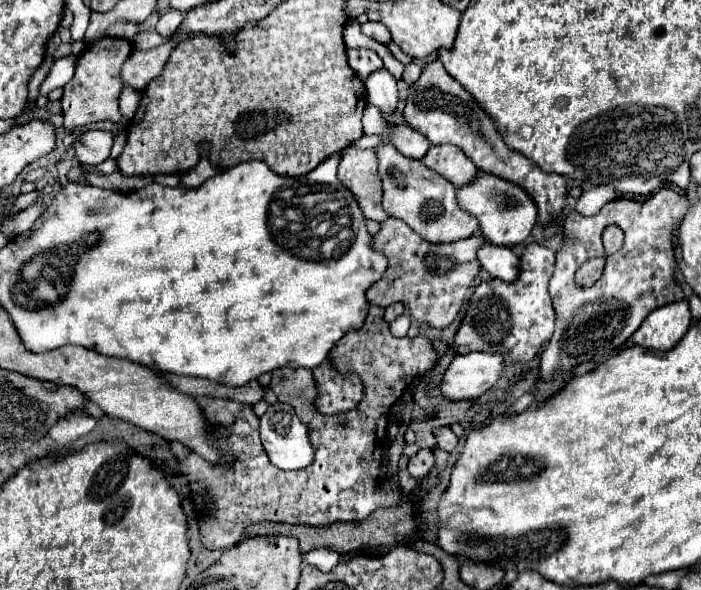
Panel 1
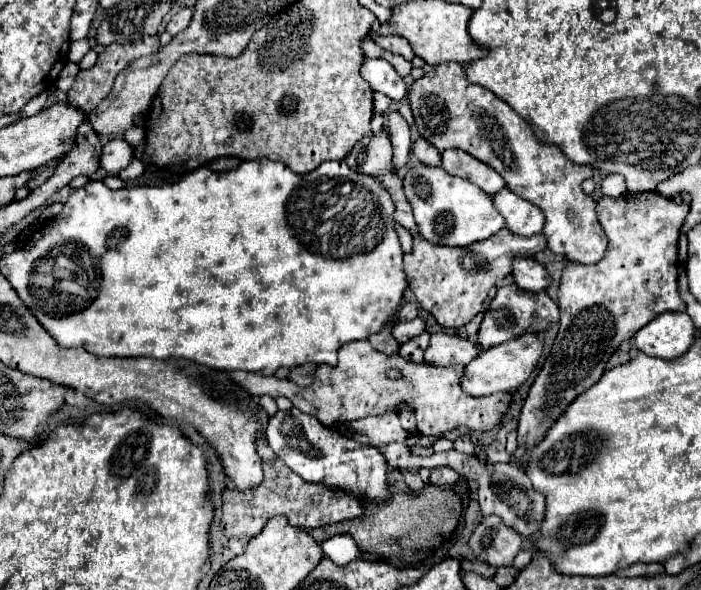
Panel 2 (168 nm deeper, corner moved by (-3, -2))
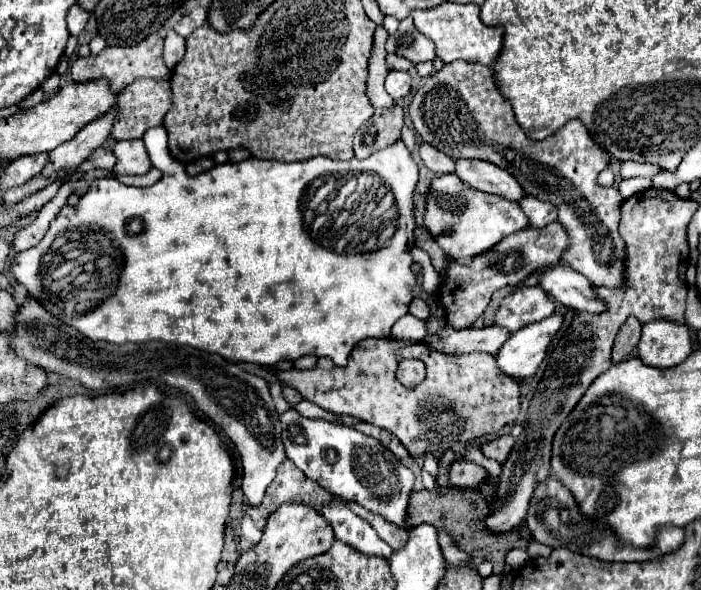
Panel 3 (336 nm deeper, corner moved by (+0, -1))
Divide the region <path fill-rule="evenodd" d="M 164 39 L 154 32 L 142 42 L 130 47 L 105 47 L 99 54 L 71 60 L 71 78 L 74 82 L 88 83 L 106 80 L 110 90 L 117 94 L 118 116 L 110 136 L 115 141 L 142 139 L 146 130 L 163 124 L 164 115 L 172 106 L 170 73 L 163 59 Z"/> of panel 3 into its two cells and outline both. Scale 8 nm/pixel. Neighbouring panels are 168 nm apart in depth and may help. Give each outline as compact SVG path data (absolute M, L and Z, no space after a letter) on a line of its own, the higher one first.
M154 32L142 42L130 47L105 47L99 54L90 54L86 58L77 57L71 60L71 78L74 82L88 83L94 80L106 80L110 90L119 95L126 86L132 84L140 78L164 79L172 73L172 69L167 67L163 59L164 39Z
M170 77L164 79L140 78L123 89L117 97L118 116L110 136L115 141L142 139L146 130L163 124L164 115L172 106Z

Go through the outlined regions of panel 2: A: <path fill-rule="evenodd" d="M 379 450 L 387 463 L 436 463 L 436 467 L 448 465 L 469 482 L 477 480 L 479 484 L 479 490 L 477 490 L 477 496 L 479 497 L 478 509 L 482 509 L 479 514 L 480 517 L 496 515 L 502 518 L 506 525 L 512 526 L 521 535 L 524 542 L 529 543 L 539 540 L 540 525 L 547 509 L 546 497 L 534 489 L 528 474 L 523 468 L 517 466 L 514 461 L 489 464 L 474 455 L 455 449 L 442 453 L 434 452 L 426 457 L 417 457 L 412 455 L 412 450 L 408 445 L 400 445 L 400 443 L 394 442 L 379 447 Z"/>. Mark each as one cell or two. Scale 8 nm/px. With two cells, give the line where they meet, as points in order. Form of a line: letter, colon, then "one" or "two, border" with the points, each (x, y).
A: one

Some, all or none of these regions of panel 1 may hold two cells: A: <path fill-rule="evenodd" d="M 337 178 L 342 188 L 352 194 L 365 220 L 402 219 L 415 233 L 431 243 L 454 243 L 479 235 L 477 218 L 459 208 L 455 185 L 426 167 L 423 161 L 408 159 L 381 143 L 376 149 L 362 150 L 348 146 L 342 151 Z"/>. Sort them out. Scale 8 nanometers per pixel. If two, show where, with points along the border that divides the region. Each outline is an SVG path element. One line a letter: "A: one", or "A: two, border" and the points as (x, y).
A: two, border (376, 149), (377, 172), (381, 180), (382, 191), (380, 205), (388, 217)

